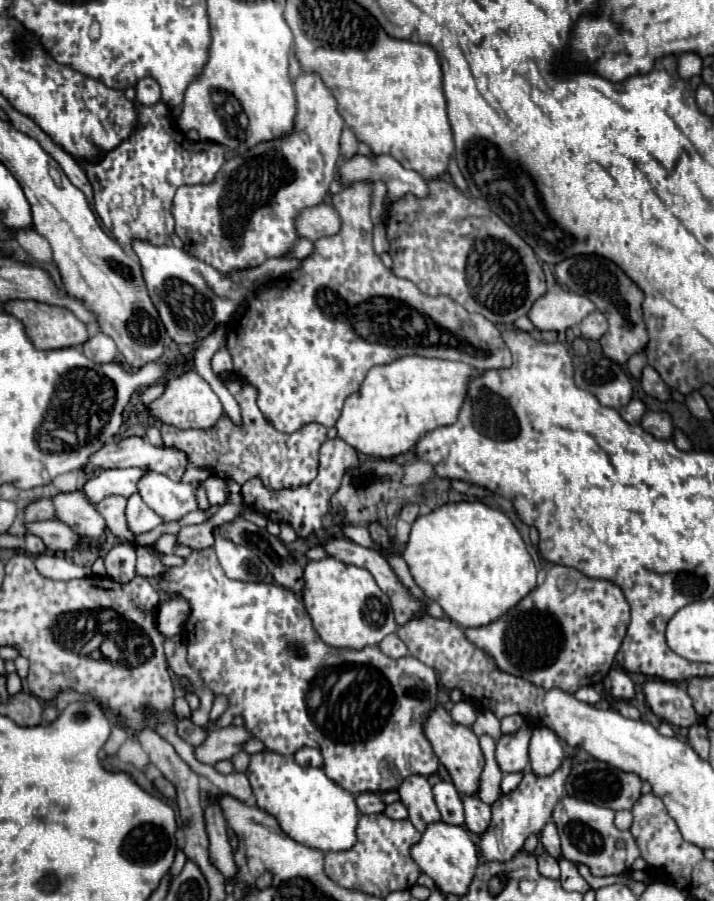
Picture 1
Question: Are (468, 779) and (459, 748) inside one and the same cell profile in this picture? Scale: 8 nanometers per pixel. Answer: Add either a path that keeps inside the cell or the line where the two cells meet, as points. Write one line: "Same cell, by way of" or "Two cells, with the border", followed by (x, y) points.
Same cell, by way of (468, 769), (456, 761)

